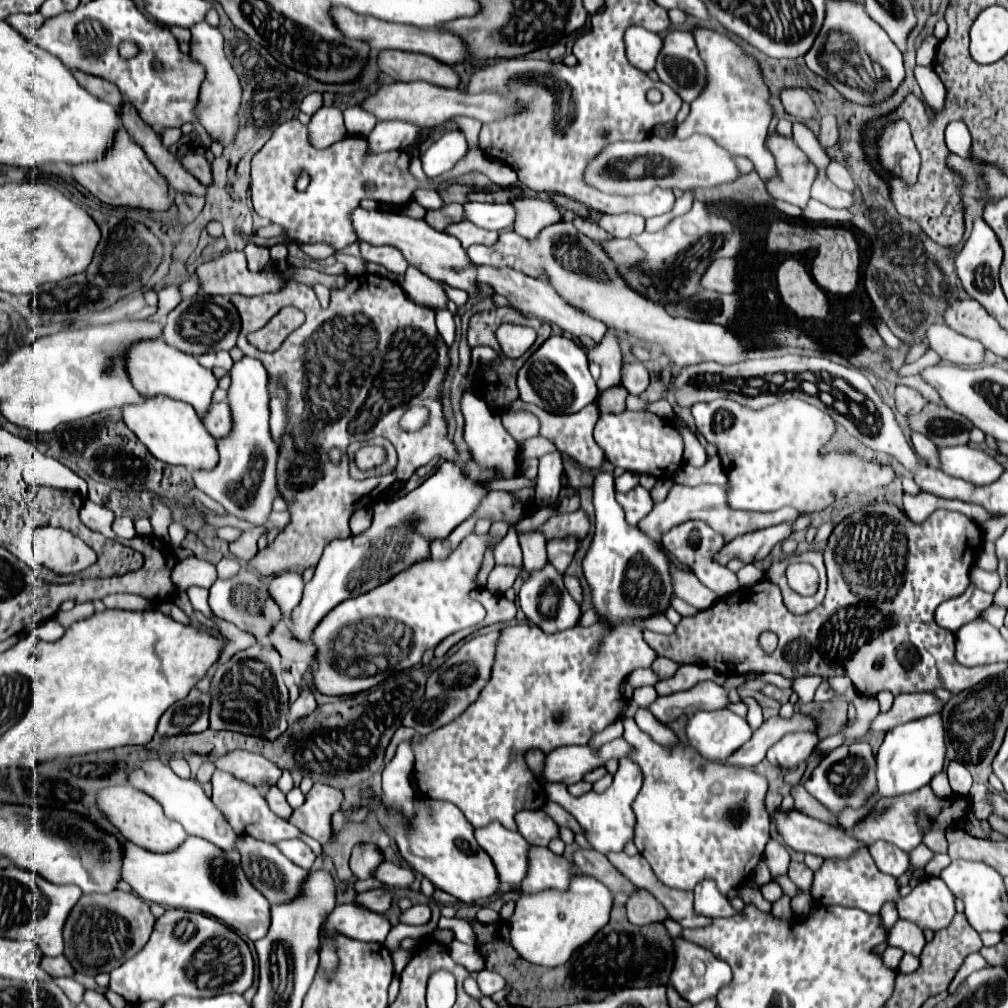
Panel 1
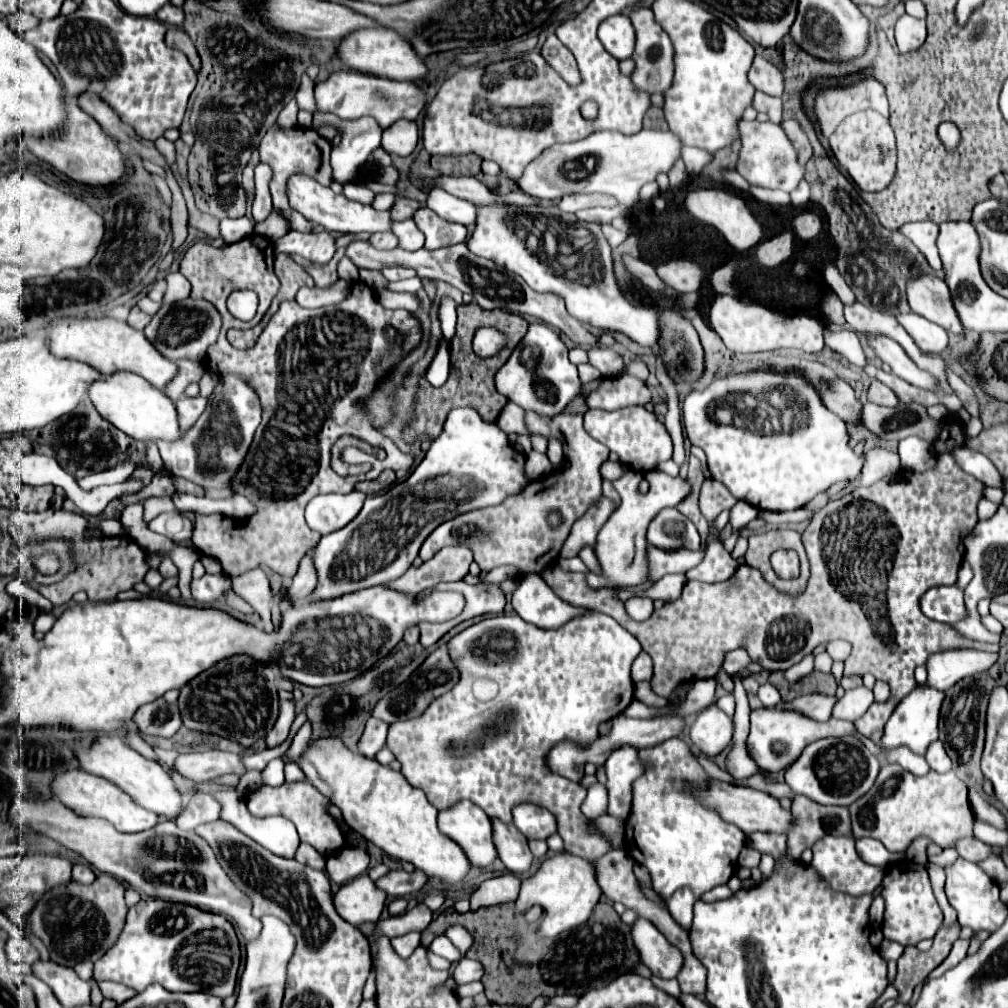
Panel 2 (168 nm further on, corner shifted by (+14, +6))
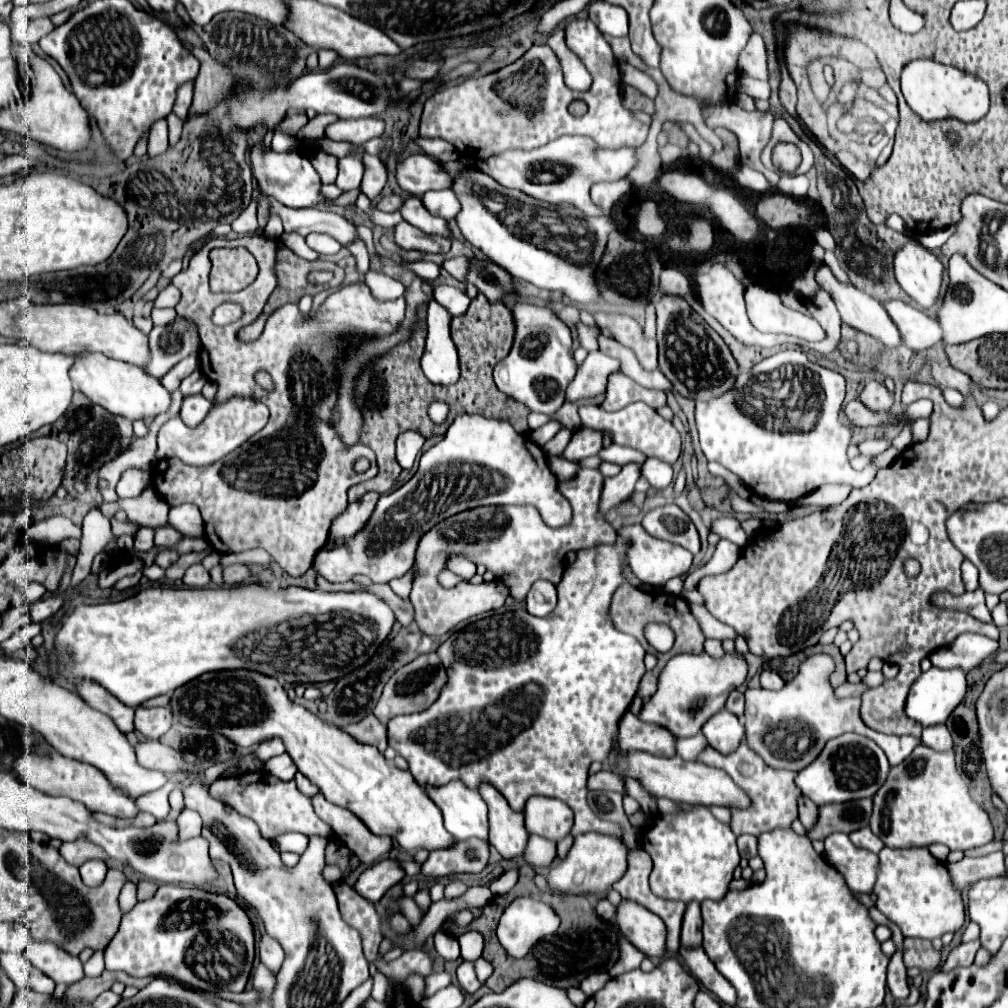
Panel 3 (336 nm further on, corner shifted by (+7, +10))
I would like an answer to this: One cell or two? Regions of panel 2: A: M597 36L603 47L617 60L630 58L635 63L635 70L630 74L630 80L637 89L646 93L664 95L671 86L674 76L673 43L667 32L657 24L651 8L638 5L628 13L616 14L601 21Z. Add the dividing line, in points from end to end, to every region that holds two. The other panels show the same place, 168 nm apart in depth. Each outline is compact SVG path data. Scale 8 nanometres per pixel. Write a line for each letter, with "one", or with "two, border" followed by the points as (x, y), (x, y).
A: two, border (628, 13), (628, 19), (634, 30), (634, 46), (630, 57)

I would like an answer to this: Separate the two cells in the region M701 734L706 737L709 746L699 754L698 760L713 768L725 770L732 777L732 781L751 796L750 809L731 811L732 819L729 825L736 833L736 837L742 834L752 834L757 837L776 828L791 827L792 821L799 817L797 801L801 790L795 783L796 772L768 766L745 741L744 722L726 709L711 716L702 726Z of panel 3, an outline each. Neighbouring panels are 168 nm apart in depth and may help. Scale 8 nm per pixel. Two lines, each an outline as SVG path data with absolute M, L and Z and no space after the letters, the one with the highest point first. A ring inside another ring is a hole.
M722 709L702 726L701 734L709 747L728 754L745 741L745 725L733 712Z
M747 741L740 743L736 750L728 754L722 754L708 746L699 754L698 760L713 768L725 770L732 777L732 781L744 792L747 792L748 796L751 796L750 809L731 811L732 819L729 825L736 833L736 837L742 834L752 834L752 836L757 837L776 828L791 827L792 821L799 817L797 801L801 795L801 790L795 783L796 772L771 768L752 750L751 746L748 746Z

